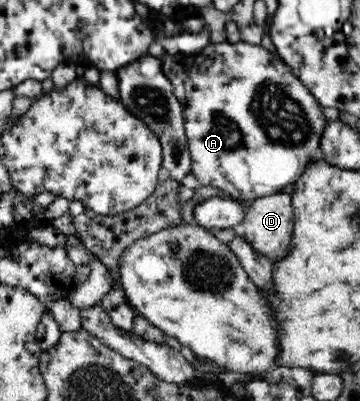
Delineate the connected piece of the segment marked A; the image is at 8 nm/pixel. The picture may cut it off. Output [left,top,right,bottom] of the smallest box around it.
[158,39,328,202]

